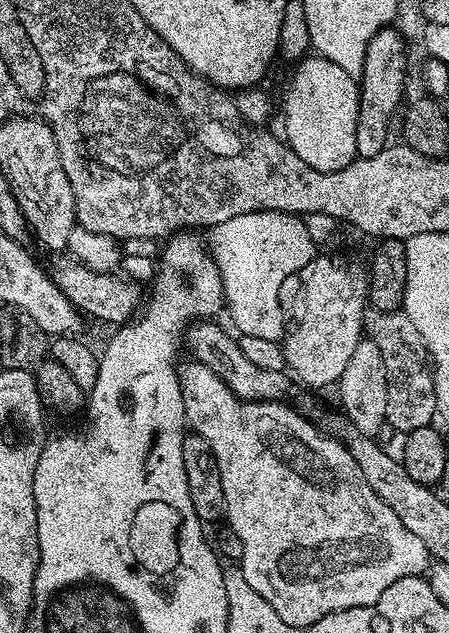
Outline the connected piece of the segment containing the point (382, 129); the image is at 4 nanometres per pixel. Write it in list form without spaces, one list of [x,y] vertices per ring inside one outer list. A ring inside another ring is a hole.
[[[386,26],[374,34],[365,51],[365,61],[359,73],[361,101],[355,126],[355,146],[365,158],[379,154],[390,143],[389,123],[392,120],[394,123],[403,102],[401,95],[405,92],[405,40],[395,29],[396,27]]]

